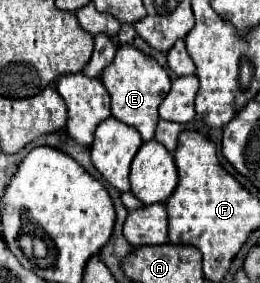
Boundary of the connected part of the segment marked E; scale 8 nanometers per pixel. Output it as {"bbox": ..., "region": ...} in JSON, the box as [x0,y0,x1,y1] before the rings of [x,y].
{"bbox":[101,46,171,142],"region":[[[119,46],[115,60],[105,68],[105,72],[101,74],[101,80],[111,94],[113,118],[123,120],[125,124],[137,128],[143,142],[151,140],[155,136],[155,128],[159,122],[157,108],[163,96],[167,96],[171,88],[171,78],[165,72],[165,68],[161,68],[151,56],[143,54],[133,46]]]}

